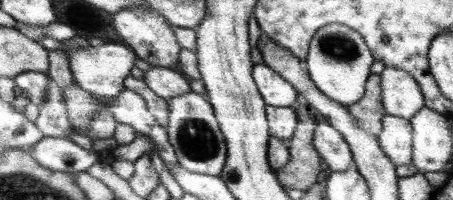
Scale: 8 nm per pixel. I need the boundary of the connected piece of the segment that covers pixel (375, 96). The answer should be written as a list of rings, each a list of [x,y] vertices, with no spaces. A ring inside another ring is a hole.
[[[371,73],[366,80],[365,94],[347,107],[350,116],[353,115],[358,121],[363,132],[378,136],[382,130],[382,119],[386,115],[382,103],[380,75]]]

